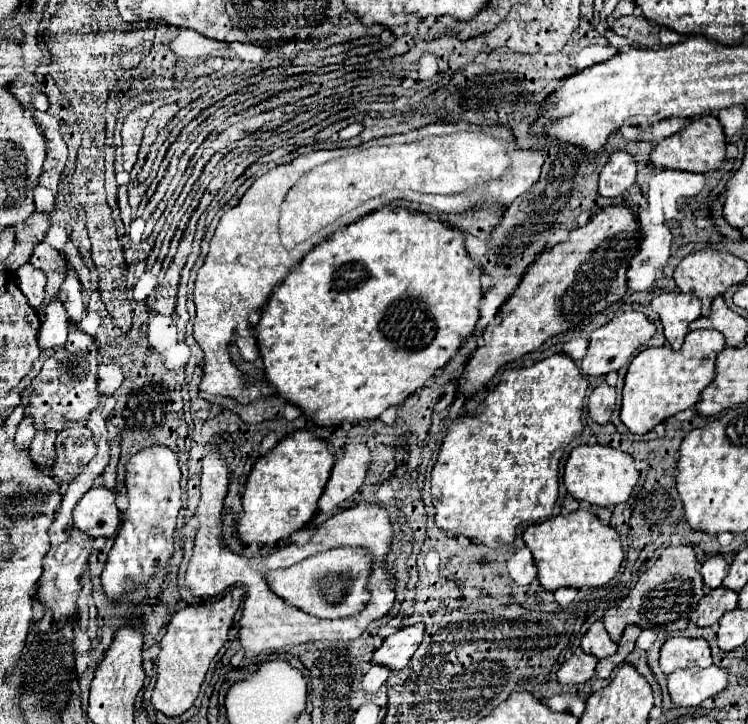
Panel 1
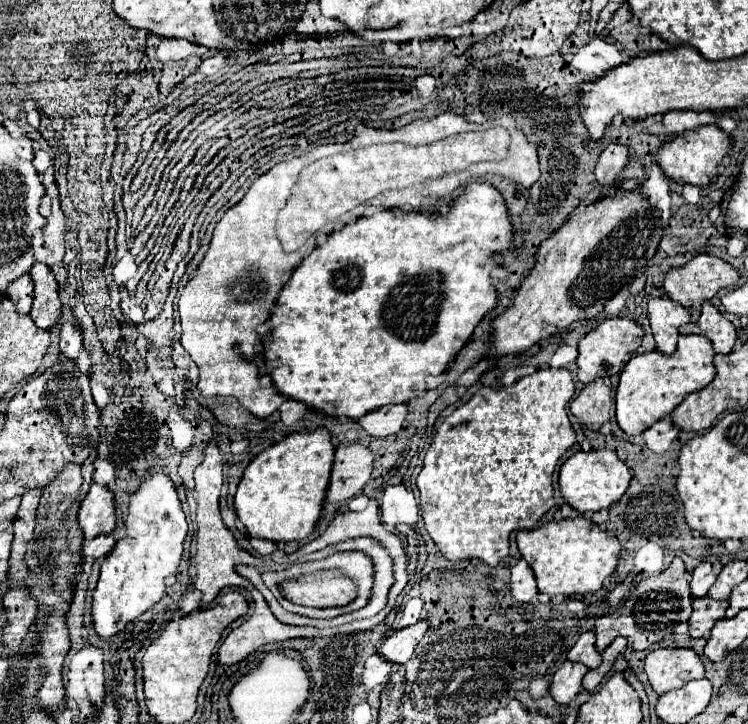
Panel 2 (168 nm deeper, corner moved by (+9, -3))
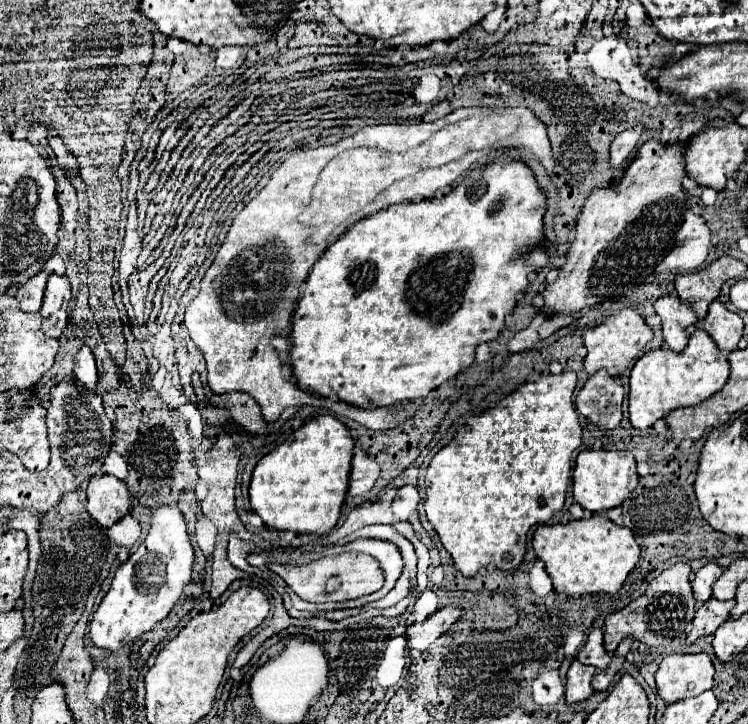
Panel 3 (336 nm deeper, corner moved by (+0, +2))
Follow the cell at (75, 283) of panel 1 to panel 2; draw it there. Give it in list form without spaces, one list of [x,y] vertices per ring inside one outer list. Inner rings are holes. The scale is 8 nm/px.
[[[63,321],[61,323],[61,341],[59,341],[59,349],[61,353],[65,353],[65,357],[77,361],[79,351],[81,351],[81,331],[77,329],[75,323],[71,321]]]

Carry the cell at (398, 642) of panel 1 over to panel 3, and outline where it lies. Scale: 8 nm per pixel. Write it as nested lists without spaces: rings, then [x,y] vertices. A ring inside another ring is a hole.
[[[446,606],[436,610],[430,618],[426,618],[420,624],[412,624],[408,628],[408,646],[416,650],[426,650],[436,638],[440,638],[444,632],[452,628],[454,622],[462,618],[462,608],[460,606]]]

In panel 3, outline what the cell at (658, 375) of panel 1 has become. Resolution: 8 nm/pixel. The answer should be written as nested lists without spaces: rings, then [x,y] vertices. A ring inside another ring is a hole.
[[[696,330],[684,352],[672,352],[672,350],[650,350],[646,352],[632,368],[630,374],[630,422],[634,428],[644,430],[650,428],[656,420],[664,418],[668,412],[684,406],[696,406],[722,390],[722,386],[728,382],[730,366],[728,356],[718,350],[718,346],[704,334],[702,330]]]

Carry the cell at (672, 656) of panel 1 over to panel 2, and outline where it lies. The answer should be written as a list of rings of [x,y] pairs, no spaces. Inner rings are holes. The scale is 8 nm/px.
[[[661,647],[653,649],[645,659],[645,673],[657,695],[683,687],[691,679],[705,675],[703,663],[693,649]]]

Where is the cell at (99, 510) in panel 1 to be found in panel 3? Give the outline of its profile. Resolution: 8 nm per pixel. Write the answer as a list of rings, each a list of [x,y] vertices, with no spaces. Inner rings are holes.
[[[94,476],[86,486],[86,510],[100,522],[100,526],[110,528],[130,510],[130,490],[116,476]]]

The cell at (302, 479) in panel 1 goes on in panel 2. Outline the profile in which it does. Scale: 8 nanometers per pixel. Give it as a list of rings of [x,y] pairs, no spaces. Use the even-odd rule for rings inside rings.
[[[327,429],[317,431],[301,431],[287,435],[281,443],[271,445],[263,453],[259,453],[243,473],[243,479],[235,493],[235,511],[243,527],[247,529],[247,537],[267,539],[267,541],[301,541],[309,537],[319,521],[319,513],[323,507],[325,491],[329,485],[329,473],[333,467],[335,447],[331,445],[331,435]]]

